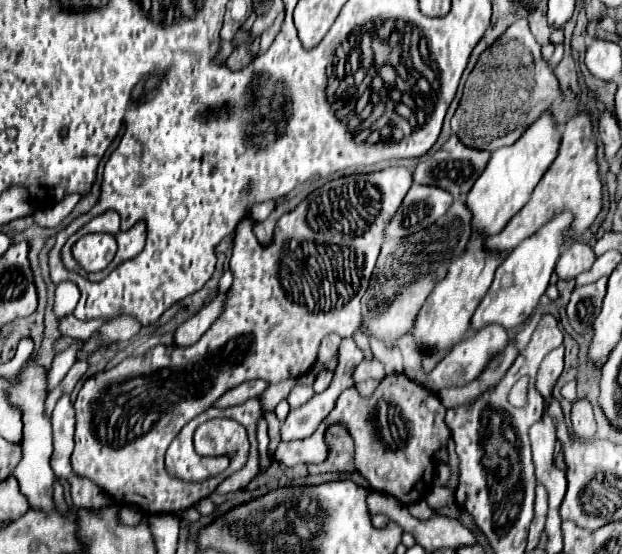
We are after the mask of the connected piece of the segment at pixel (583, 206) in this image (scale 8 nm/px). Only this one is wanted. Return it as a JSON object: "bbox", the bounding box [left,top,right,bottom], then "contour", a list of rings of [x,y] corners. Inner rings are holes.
{"bbox":[487,108,603,252],"contour":[[[581,108],[571,120],[567,120],[563,128],[559,156],[555,158],[553,166],[549,166],[549,170],[543,174],[541,186],[535,188],[533,198],[525,204],[525,210],[521,210],[521,214],[517,214],[517,218],[513,218],[513,222],[509,222],[505,230],[501,230],[501,234],[489,236],[487,248],[511,252],[519,242],[535,234],[545,222],[549,222],[549,218],[553,218],[553,214],[559,214],[561,210],[573,210],[573,218],[577,218],[577,222],[573,222],[573,234],[569,234],[569,238],[577,238],[601,212],[601,188],[603,184],[597,168],[597,142],[593,134],[593,122],[591,114]]]}

